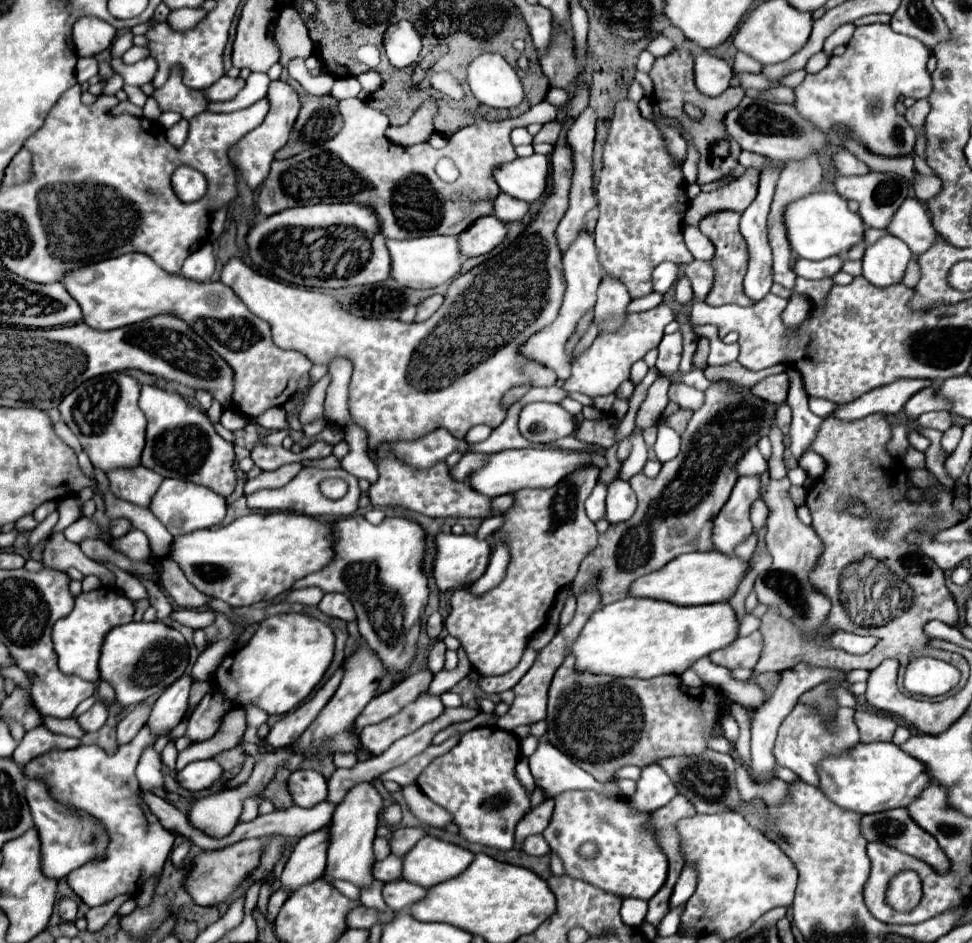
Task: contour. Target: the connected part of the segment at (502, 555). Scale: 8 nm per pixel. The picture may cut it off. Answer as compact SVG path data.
M499 542L497 548L495 548L495 552L491 554L491 560L489 560L489 566L487 566L485 574L473 584L471 592L475 592L475 594L483 594L483 592L495 588L495 586L503 580L503 576L505 576L507 562L509 562L509 552L507 552L505 544Z

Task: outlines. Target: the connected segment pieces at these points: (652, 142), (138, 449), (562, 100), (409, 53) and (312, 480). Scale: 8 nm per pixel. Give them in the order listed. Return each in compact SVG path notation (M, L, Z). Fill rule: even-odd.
M621 100L617 106L615 106L615 116L611 120L611 128L609 128L609 136L607 136L607 142L605 142L605 148L603 148L603 170L601 170L601 176L599 176L599 184L597 184L597 202L599 202L599 220L597 220L597 226L595 226L595 246L597 246L597 252L599 252L599 262L603 266L603 270L607 274L611 274L613 278L617 278L631 294L631 298L641 298L641 296L647 296L653 292L653 280L651 280L651 272L653 268L659 264L659 262L677 262L677 264L689 264L693 260L691 252L687 250L685 242L683 242L683 216L689 208L689 198L685 194L685 178L683 178L683 172L681 172L681 166L671 158L671 154L667 152L667 144L661 136L661 130L657 128L655 122L649 122L641 116L639 108L635 102L631 100Z
M125 372L95 376L67 394L61 404L61 420L77 434L91 462L103 472L111 468L133 468L141 462L145 446L145 416L137 406L141 386Z
M551 88L551 90L547 92L547 98L545 98L545 100L547 100L549 104L561 108L561 106L565 106L565 104L569 102L569 96L567 96L567 92L561 90L561 88Z
M407 20L389 26L383 44L387 58L395 68L405 68L415 64L421 52L421 36Z
M301 470L287 486L275 488L275 490L259 490L251 496L247 496L247 506L253 510L267 510L267 512L297 512L305 516L323 516L323 514L335 514L335 516L351 516L359 508L359 496L361 490L357 486L357 478L349 478L349 472L345 470ZM323 478L343 478L349 484L349 492L341 500L329 500L321 494L319 482Z

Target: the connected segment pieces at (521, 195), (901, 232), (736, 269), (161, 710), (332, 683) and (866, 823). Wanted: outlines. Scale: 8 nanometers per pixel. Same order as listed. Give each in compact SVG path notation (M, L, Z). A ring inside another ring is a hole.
M543 154L529 158L517 158L511 164L495 168L495 180L505 194L511 194L525 202L535 202L545 194L547 188L549 160Z
M907 198L901 208L895 212L891 224L887 230L901 238L913 252L913 256L921 256L935 244L937 232L931 224L931 218L925 210L925 206L917 198Z
M713 212L711 216L703 218L699 222L699 228L709 240L715 244L715 256L713 256L713 266L715 266L715 284L713 290L707 296L707 304L711 306L723 306L723 304L739 304L739 306L751 306L753 300L749 300L743 294L743 278L747 272L747 244L739 232L739 212Z
M184 674L157 700L157 708L153 708L149 722L147 722L147 726L151 728L151 732L155 732L157 738L165 732L173 730L183 720L192 681L190 675Z
M337 670L329 682L325 682L315 694L311 700L305 700L297 710L289 712L285 718L281 718L273 728L271 732L267 734L267 744L271 748L283 748L283 746L289 746L293 744L305 730L307 726L317 718L317 714L321 712L321 708L329 702L329 698L335 694L339 682L343 678L343 670Z
M895 808L895 810L863 816L863 820L861 820L861 834L869 842L883 842L887 846L893 846L893 848L905 852L905 854L911 854L911 856L927 862L929 866L933 866L937 872L945 872L949 868L949 860L943 854L943 850L939 848L937 840L929 832L919 828L919 824L915 824L915 820L911 820L911 816L909 816L909 812L905 808Z

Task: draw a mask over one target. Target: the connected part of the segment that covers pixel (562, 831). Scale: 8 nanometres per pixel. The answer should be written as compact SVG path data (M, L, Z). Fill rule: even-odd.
M595 790L563 792L555 798L551 824L543 830L543 836L551 852L561 858L567 876L585 880L623 898L649 900L667 878L667 856L663 854L649 820L651 816L647 812L635 812L627 800L609 798ZM585 842L597 844L595 858L583 858L579 854L579 848Z

